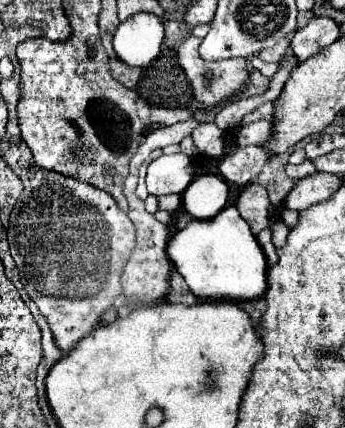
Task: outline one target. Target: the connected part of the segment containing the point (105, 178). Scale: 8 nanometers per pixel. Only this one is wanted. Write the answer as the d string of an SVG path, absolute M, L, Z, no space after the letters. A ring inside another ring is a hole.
M45 37L27 39L17 47L17 59L21 63L21 99L17 107L21 137L29 145L35 163L65 177L75 177L83 183L91 183L93 187L111 193L121 209L129 209L123 195L123 183L129 173L129 161L137 153L139 137L153 123L175 125L179 121L191 119L193 111L185 107L167 109L149 105L137 91L127 89L119 81L115 81L111 77L111 71L107 69L107 61L103 61L99 53L91 57L91 49L87 49L87 45L79 41L79 37L71 37L67 41L49 41ZM71 141L79 141L79 145L99 145L99 153L91 157L91 165L71 165L71 161L67 161L67 145L71 145Z

